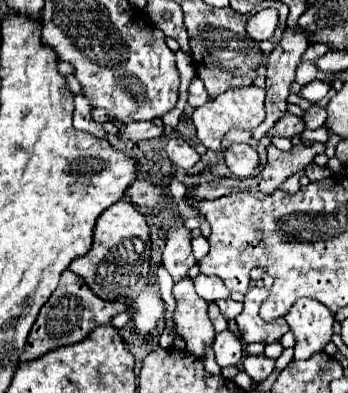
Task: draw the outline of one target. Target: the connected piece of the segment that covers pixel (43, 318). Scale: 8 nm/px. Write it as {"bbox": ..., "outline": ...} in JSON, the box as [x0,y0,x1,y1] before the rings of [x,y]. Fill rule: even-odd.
{"bbox":[20,271,126,361],"outline":[[[64,271],[60,277],[60,285],[54,289],[54,293],[50,295],[50,299],[44,303],[34,327],[30,329],[28,335],[28,343],[24,347],[24,353],[20,355],[20,361],[30,361],[36,359],[52,349],[64,347],[64,345],[72,345],[82,341],[94,327],[98,325],[106,325],[110,323],[110,319],[122,311],[126,311],[126,303],[124,301],[102,301],[96,293],[90,291],[88,283],[84,283],[84,279],[80,279],[80,275],[72,275],[72,271]]]}

